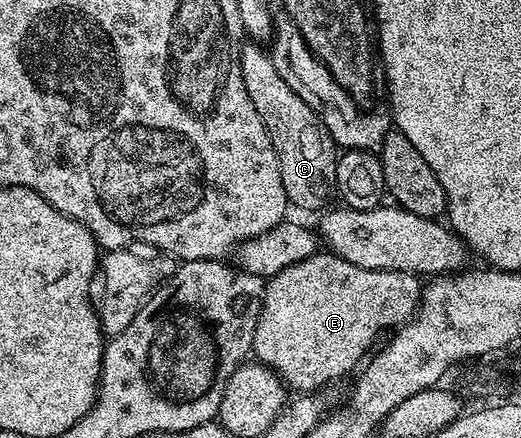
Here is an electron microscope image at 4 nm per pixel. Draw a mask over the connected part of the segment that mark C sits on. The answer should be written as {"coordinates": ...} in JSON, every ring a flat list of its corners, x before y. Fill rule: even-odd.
{"coordinates":[[245,43,240,50,240,65,246,94,250,94,250,102,254,102,254,110,258,110,258,118,262,118,270,134,270,142,278,154,278,170,282,174,282,186,289,205,293,209,323,209,323,204,334,196,338,157,338,145,328,127,309,104,302,102,302,98,286,86,286,78,274,70,271,55,261,45]]}

